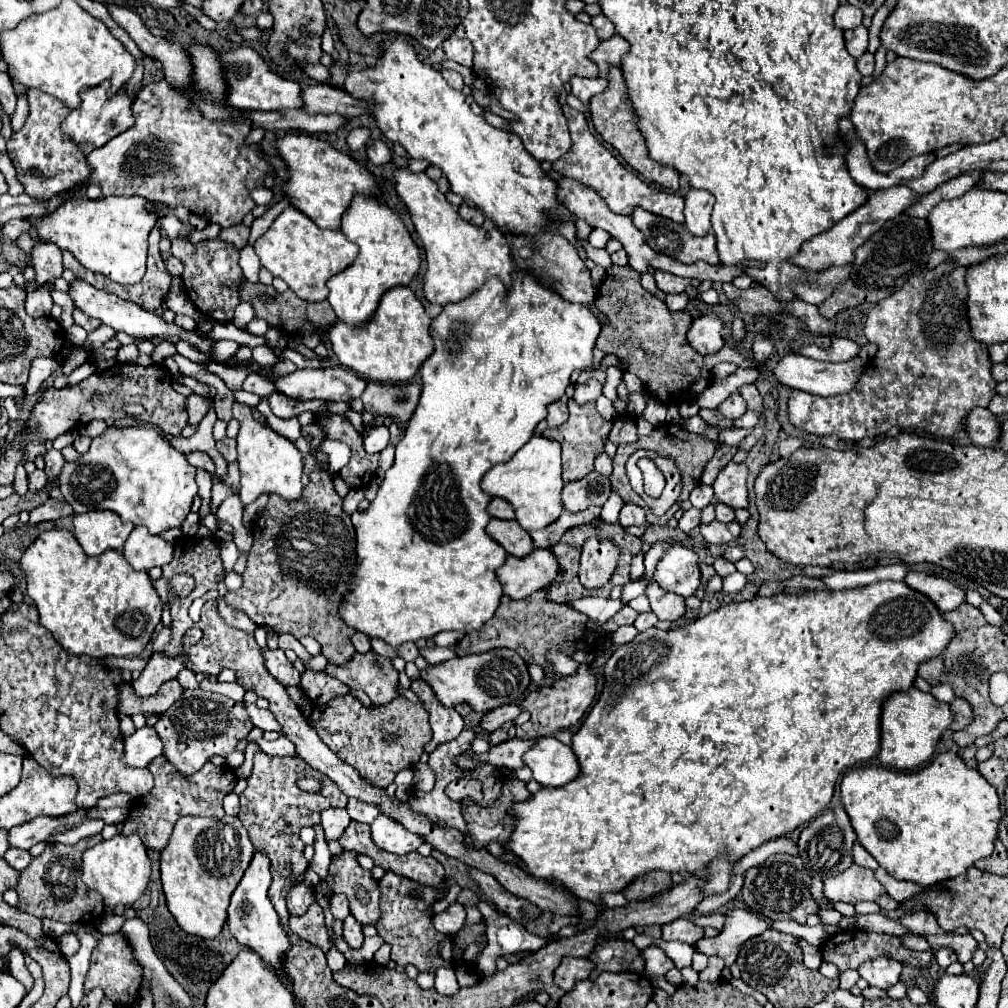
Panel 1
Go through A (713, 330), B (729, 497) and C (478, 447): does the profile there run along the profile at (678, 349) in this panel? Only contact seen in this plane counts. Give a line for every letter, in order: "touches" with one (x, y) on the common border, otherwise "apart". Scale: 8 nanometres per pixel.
A: touches (694, 348)
B: apart
C: touches (598, 337)

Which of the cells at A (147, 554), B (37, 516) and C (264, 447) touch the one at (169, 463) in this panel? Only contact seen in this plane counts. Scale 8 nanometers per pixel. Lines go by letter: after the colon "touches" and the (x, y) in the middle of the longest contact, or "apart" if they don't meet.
A: touches (148, 530)
B: touches (70, 506)
C: apart

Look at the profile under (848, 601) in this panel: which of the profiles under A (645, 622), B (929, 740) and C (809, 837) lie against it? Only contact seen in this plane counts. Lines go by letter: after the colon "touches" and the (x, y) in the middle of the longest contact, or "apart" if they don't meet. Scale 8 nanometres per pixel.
A: touches (646, 629)
B: touches (881, 714)
C: touches (817, 815)

